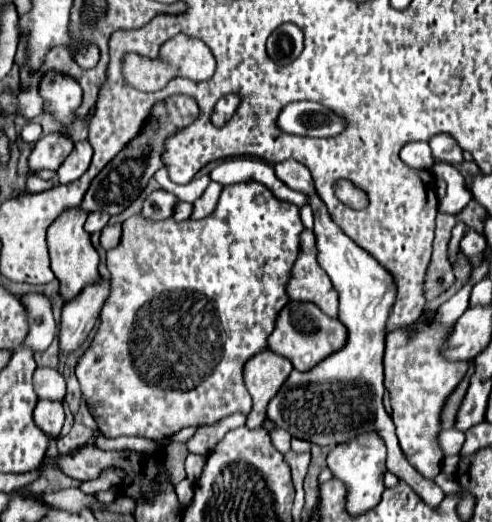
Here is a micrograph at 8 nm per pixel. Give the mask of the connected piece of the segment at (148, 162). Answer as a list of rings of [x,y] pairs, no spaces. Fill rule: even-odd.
[[[177,94],[163,102],[157,102],[151,108],[151,116],[143,124],[143,130],[101,170],[99,178],[91,182],[81,208],[87,212],[95,212],[95,210],[107,210],[109,214],[123,212],[145,190],[153,174],[165,166],[161,158],[161,154],[165,152],[165,140],[175,132],[183,130],[185,126],[189,126],[191,122],[195,122],[197,116],[199,116],[199,106],[191,96]]]

